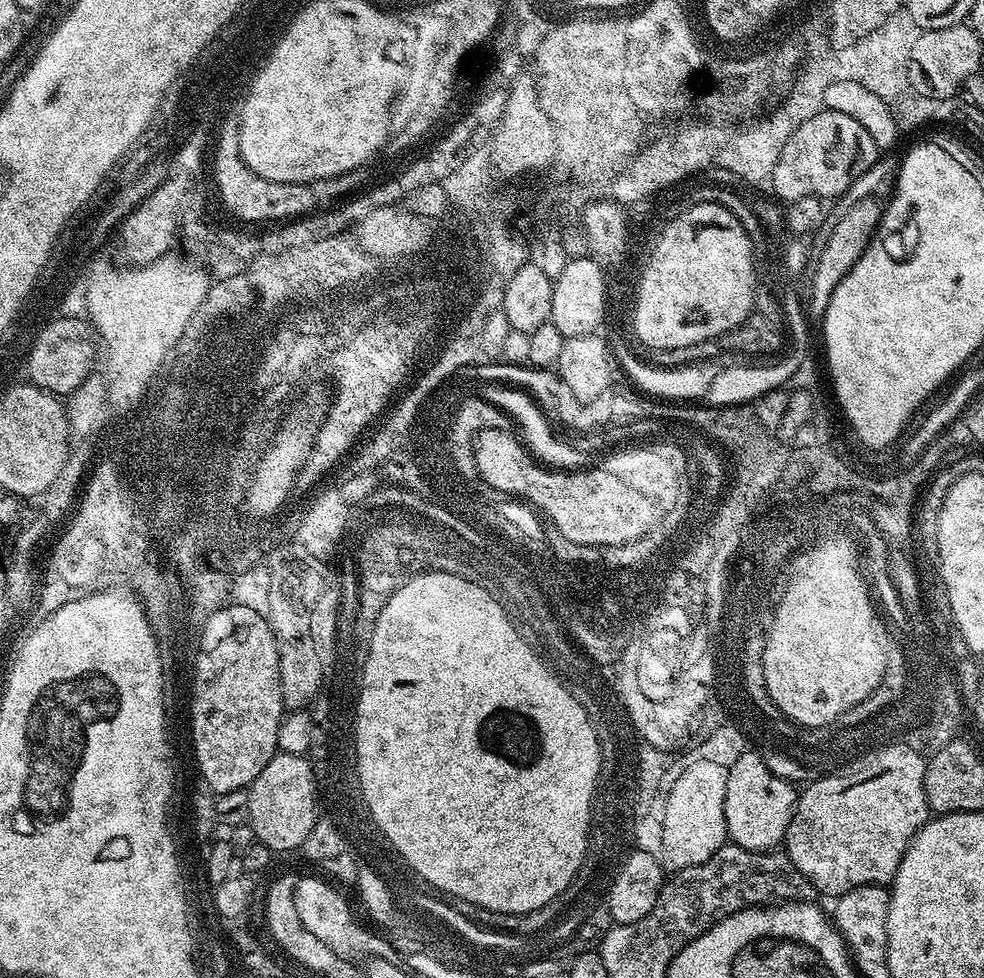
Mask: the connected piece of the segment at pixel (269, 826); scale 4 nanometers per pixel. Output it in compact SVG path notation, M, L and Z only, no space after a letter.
M277 751L276 756L262 766L262 774L258 774L258 778L247 787L250 798L247 823L252 825L257 841L273 854L303 849L315 830L312 791L317 788L317 782L308 772L311 764L303 755Z

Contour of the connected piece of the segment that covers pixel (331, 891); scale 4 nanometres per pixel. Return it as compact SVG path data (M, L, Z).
M304 874L304 883L294 889L295 909L299 909L303 916L304 924L320 936L321 940L327 941L337 952L341 952L345 958L385 958L389 953L389 947L383 936L377 936L371 927L362 925L356 921L350 905L344 901L344 896L336 888L331 888L324 880L319 880L314 874Z

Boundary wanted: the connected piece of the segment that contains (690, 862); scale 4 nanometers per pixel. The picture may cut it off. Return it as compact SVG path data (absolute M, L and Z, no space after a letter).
M677 777L671 781L672 789L668 792L666 798L666 820L665 833L662 835L662 864L669 873L681 872L690 866L698 866L698 862L706 862L706 858L710 858L728 840L728 827L726 826L726 818L724 817L724 798L698 798L698 786L696 780L692 784L690 778L683 780Z

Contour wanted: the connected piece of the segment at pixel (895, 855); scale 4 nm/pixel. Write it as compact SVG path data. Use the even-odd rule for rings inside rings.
M891 749L873 758L871 763L859 768L855 774L844 770L839 774L823 776L821 780L811 781L805 787L808 789L797 795L796 809L792 811L786 837L786 853L810 880L817 893L825 892L829 898L835 898L858 886L891 885L910 842L930 819L926 790L921 786L925 769L921 762L919 764L921 760L918 753Z

